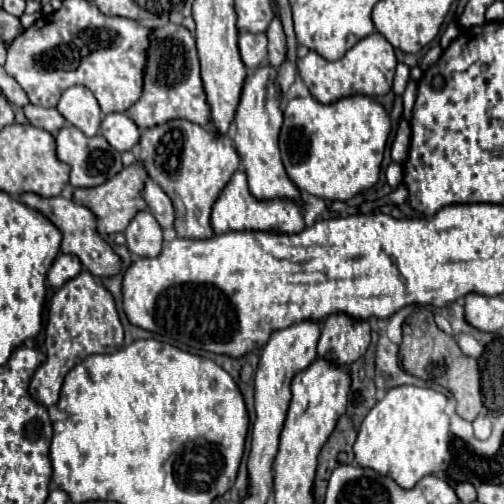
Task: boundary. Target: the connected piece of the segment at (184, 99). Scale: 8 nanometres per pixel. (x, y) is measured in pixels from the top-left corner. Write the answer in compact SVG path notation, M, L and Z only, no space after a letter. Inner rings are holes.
M168 22L166 26L154 28L154 38L150 38L150 62L146 66L144 92L142 98L128 110L128 116L138 128L156 126L158 122L168 122L170 118L186 118L206 128L212 124L210 106L200 78L194 36L184 26Z

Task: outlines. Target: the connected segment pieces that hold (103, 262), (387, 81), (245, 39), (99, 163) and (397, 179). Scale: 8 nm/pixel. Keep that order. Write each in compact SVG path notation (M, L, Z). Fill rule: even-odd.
M24 194L20 198L26 206L42 212L56 228L62 232L62 252L74 254L80 258L80 262L96 276L96 278L110 278L120 272L122 268L122 258L110 248L110 244L96 232L96 216L92 214L90 208L82 204L74 204L72 200L64 196L54 196L54 198L42 198L38 194Z
M374 32L374 34L366 36L364 40L360 40L356 46L352 46L336 62L328 62L328 60L324 60L320 54L316 54L312 50L308 50L298 60L298 76L308 86L310 94L322 104L330 104L330 102L336 102L340 96L350 96L350 94L358 94L358 92L374 96L374 98L384 96L392 88L394 72L396 72L394 48L378 32Z
M242 32L238 46L240 46L240 56L242 62L248 70L254 70L256 66L260 66L268 52L266 52L266 36L264 34L252 34L252 32Z
M64 124L56 134L56 154L58 160L70 166L70 184L74 188L90 188L90 186L98 186L102 182L106 182L108 178L112 178L114 174L118 174L118 170L122 170L122 160L120 160L120 152L114 150L112 146L108 148L108 142L104 136L94 136L88 138L82 134L82 130L78 130L72 124Z
M392 162L385 171L386 182L391 188L396 188L403 184L403 167Z

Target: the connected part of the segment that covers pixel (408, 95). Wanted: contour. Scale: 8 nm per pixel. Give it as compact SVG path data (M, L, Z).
M408 84L406 92L404 92L404 118L410 122L412 120L412 108L418 96L418 86L416 84Z

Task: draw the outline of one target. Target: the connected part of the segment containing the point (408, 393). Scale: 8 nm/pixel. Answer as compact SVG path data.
M396 386L386 392L386 396L368 412L364 418L356 442L354 442L354 454L360 466L372 468L384 476L392 476L398 486L410 490L422 476L442 472L450 464L450 416L446 414L448 398L432 388L420 388L420 386Z

